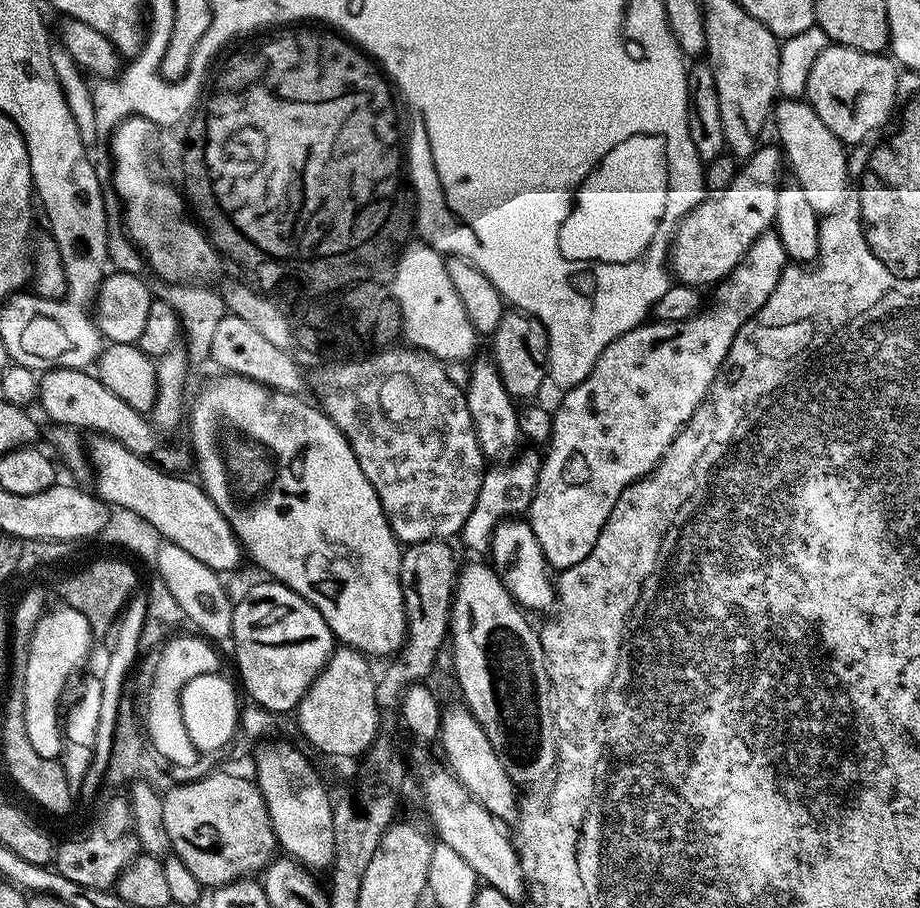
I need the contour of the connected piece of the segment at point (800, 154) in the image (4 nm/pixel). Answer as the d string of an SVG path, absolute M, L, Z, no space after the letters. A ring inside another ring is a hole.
M781 99L774 108L774 124L780 135L778 141L782 149L783 159L792 167L795 183L806 193L810 206L818 214L836 212L844 207L844 199L848 196L850 179L848 180L848 156L845 145L840 143L836 135L814 114L814 110L803 99Z

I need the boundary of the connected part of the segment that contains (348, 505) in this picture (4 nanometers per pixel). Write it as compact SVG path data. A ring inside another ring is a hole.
M220 374L217 380L212 380L196 396L196 401L190 404L190 422L192 418L192 444L190 452L194 457L194 468L200 471L198 483L204 489L204 493L222 510L226 522L230 522L233 534L240 541L241 549L261 568L269 572L273 581L286 585L294 590L306 602L310 602L326 618L333 637L341 645L357 648L369 658L375 656L388 656L399 653L404 646L405 632L407 630L407 612L404 609L403 586L400 585L399 566L402 553L402 545L392 532L390 522L382 510L382 502L378 494L374 494L374 486L362 474L362 466L358 466L358 458L354 458L354 450L350 442L334 426L334 422L315 403L307 404L299 395L276 392L266 385L231 374Z

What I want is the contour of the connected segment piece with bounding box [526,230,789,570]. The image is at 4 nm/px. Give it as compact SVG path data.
M772 230L763 232L739 266L715 285L716 297L709 308L707 305L688 320L645 322L614 338L614 342L602 350L588 377L561 395L564 397L560 405L551 413L552 435L546 444L548 453L545 451L540 461L534 502L530 502L526 513L534 538L538 538L538 546L542 546L542 554L548 559L549 569L574 566L594 550L594 542L598 542L598 534L602 534L602 526L606 526L620 495L631 484L643 480L667 454L674 438L706 398L738 330L756 315L766 298L770 298L788 263L780 237Z

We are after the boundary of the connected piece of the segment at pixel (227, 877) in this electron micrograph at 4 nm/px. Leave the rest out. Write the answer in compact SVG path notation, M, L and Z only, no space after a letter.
M212 770L200 779L178 784L177 788L163 793L162 822L166 826L166 834L170 834L172 852L186 862L186 870L198 878L200 885L219 886L263 873L277 855L278 845L266 802L255 783L249 777L247 780L244 776L231 776L228 772Z

